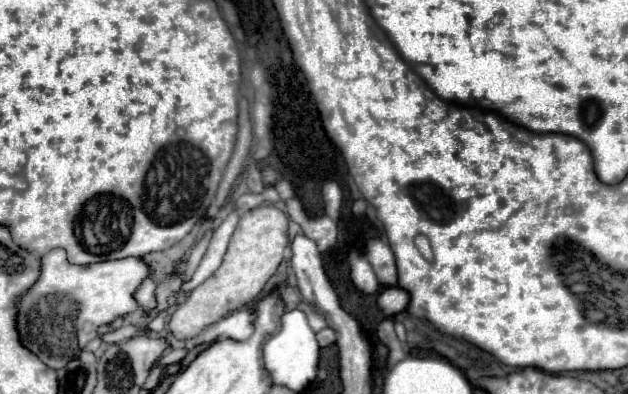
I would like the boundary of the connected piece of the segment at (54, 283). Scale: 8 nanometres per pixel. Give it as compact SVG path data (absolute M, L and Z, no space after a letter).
M52 249L40 259L40 279L18 299L16 329L20 343L54 371L66 367L98 335L100 325L136 311L132 289L148 275L150 269L136 257L82 267L68 263L64 249Z

